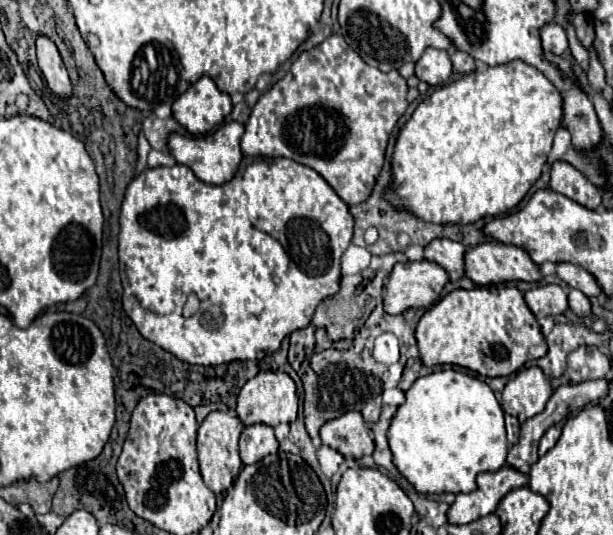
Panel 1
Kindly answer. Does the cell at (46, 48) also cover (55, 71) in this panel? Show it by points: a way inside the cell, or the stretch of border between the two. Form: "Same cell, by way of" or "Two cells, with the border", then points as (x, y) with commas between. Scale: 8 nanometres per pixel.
Same cell, by way of (55, 59)

